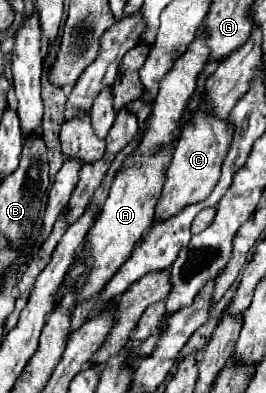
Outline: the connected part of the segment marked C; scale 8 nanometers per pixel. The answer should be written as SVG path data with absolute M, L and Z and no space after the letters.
M197 111L191 121L193 125L185 125L185 129L179 133L175 141L175 153L167 167L165 185L155 205L155 221L167 221L175 217L183 207L203 201L219 181L221 163L231 143L231 127L225 119L215 119L205 111Z

